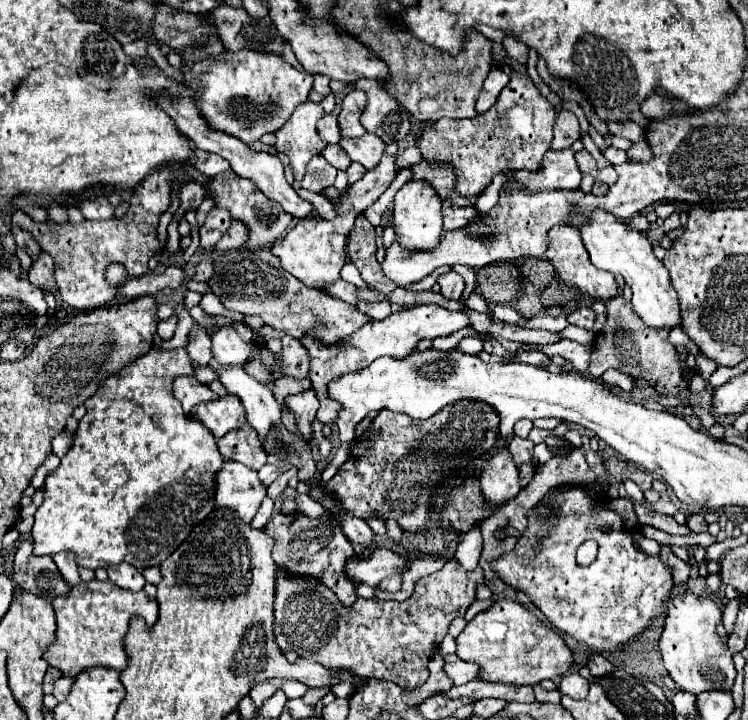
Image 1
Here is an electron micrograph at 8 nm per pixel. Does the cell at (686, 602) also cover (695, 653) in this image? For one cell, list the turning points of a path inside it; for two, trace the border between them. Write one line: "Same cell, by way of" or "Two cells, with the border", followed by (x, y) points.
Same cell, by way of (692, 627)

